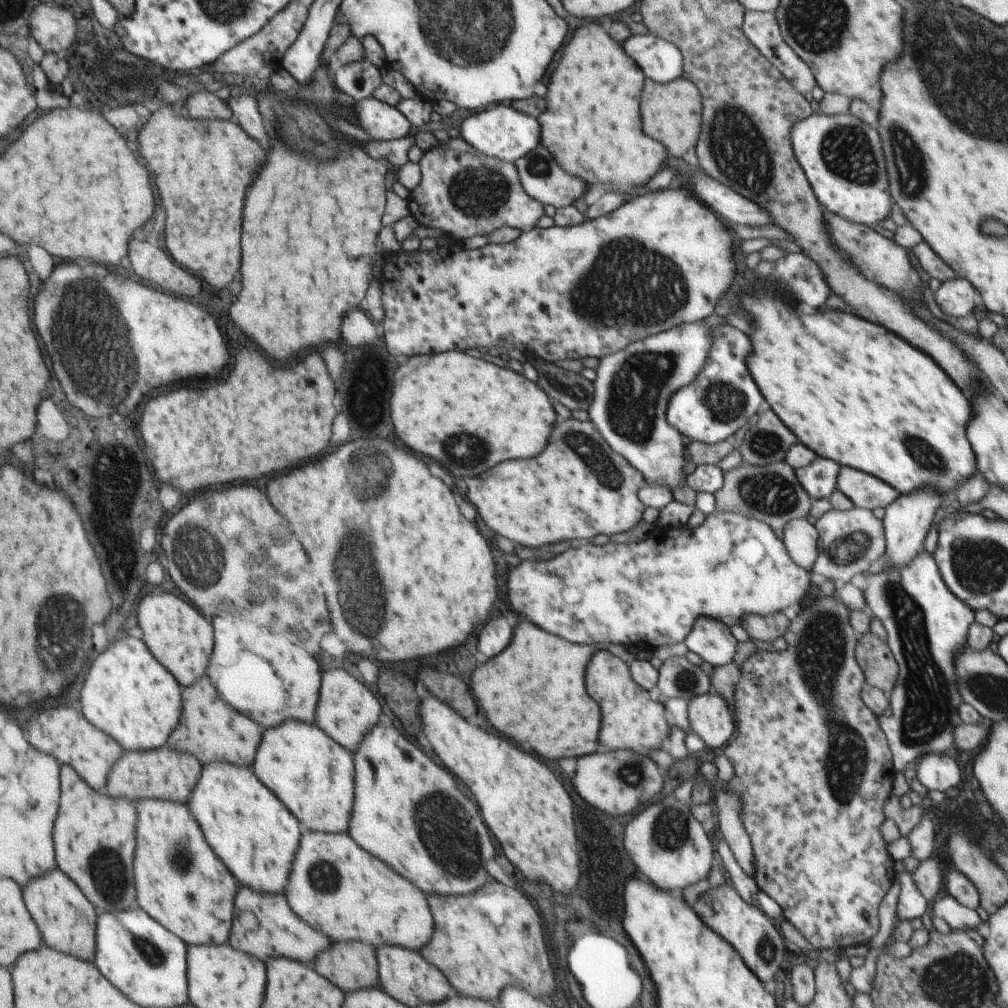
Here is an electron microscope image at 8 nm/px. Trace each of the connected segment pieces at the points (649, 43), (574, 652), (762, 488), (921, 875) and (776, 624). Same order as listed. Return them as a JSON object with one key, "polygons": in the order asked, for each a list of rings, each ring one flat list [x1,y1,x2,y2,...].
{"polygons":[[[653,34,630,36,624,50,644,70,646,79,666,84,682,77,682,54,673,42]],[[520,620,514,628,512,642,504,652,490,658,480,670,472,674,472,694,486,712,490,724,516,740,528,750,528,730,542,726,540,722,558,722,564,730,558,740,538,732,538,742,532,750,544,758,582,756,596,750,596,738,600,730,600,706,586,692,586,664,599,646,572,644,558,636,552,636,528,620]],[[785,460,764,466,744,463,724,472,723,485,713,493,716,511,738,513,764,521,782,539,784,526,791,520,806,518,813,499,802,488,793,469]],[[930,857,920,861,915,872,911,872,911,875,920,894,926,898,929,905,943,895,944,875,936,859]],[[782,611,770,616,746,614,742,620,739,620,739,624,746,630,750,639,762,642,772,642,780,636,783,637,790,626,788,618]]]}

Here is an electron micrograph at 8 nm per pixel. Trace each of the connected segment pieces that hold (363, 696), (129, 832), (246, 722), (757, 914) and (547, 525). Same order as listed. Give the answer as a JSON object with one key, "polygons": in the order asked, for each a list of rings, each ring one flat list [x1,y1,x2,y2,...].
{"polygons":[[[334,668,322,674,320,696,318,696,318,706,316,706,316,724,324,734,336,740,350,754,356,752,356,746,362,742,362,736,385,718,380,712,382,712,382,706,378,698,374,696,374,692,370,692,364,684,360,684,346,670]],[[62,766,62,798,60,812,54,824,54,854,57,868,64,866,72,874,74,882,80,882,80,890,87,895,88,902,95,906,97,914,102,912,124,912,134,910,137,905,135,884,135,848,136,848,136,804,128,798,110,798,106,791,92,790,72,766]],[[208,675,202,676,192,686,184,686,182,696,183,716,180,717,179,728,168,737,167,747,174,752,188,752,196,756,200,766,224,762,228,766,252,768,259,746,263,744,263,728,228,706]],[[724,882,701,894,693,908,705,926,720,934,720,938,724,938,738,950,746,966,760,978,763,984,782,975,780,964,784,960,785,938,758,905,752,906,745,902,734,887]],[[566,419,554,428,550,444,544,452,530,460,508,460,496,464,492,470,486,470,478,478,466,478,468,500,478,508,480,518,496,534,524,544,528,548,538,548,552,542,564,540,590,540,598,534,618,534,634,528,644,514,644,504,640,502,638,492,644,483,642,475,630,466,630,462,615,450,612,450,600,436,592,421]]]}

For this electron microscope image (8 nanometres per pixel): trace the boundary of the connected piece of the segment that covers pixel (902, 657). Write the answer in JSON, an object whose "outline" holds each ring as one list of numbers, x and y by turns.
{"outline":[[924,549,902,568,881,568,873,570,866,578,864,600,872,616,880,620,887,632,887,643,899,666,899,675,889,696,892,714,879,717,880,728,886,735,893,758,895,772,911,771,924,754,953,754,954,728,962,725,958,708,962,696,956,686,956,654,967,644,968,628,974,623,973,611,946,586,936,561]]}

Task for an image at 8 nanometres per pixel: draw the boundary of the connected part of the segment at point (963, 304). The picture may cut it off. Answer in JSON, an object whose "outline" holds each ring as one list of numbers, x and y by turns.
{"outline":[[965,278,944,281,934,294,938,307,948,316,968,316,974,310,976,290]]}

